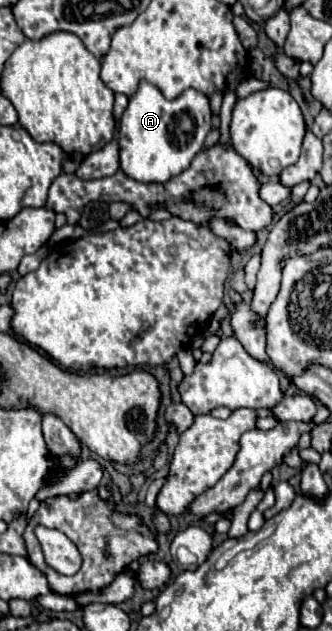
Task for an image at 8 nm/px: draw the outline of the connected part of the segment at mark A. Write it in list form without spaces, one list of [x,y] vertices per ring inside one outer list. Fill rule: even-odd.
[[[140,82],[120,118],[120,170],[138,182],[168,182],[186,170],[194,156],[204,148],[204,140],[212,130],[210,118],[210,104],[202,92],[190,88],[178,98],[166,100],[156,86]]]

